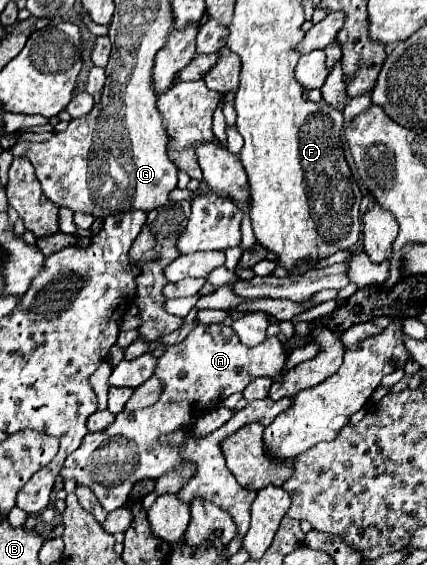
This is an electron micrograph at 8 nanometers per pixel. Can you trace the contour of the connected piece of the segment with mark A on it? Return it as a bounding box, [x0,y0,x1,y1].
[60,323,292,539]

